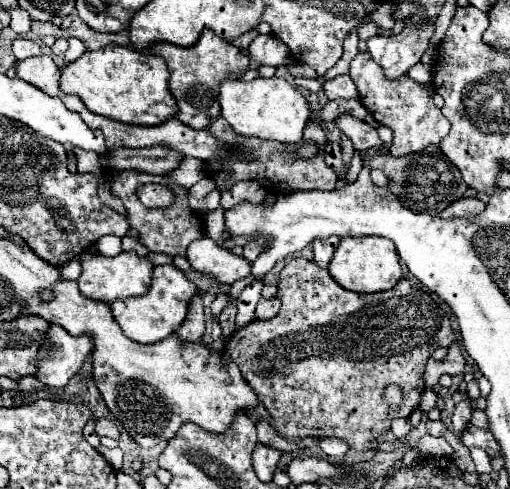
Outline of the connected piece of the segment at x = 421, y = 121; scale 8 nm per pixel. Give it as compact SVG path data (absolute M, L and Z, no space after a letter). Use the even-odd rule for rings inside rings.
M358 53L350 63L350 77L354 79L360 101L370 111L370 115L380 123L392 129L394 141L390 147L390 155L408 155L414 151L420 151L428 145L438 145L442 137L450 131L448 119L442 115L442 111L434 105L428 87L412 81L408 75L402 75L400 79L388 81L382 73L382 67L374 63L370 53Z

